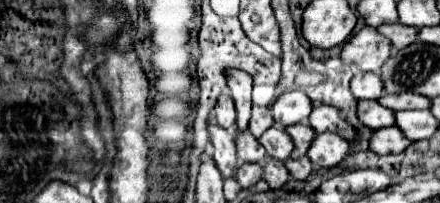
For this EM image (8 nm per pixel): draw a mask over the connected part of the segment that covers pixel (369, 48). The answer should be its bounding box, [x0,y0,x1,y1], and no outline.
[341,26,393,72]

